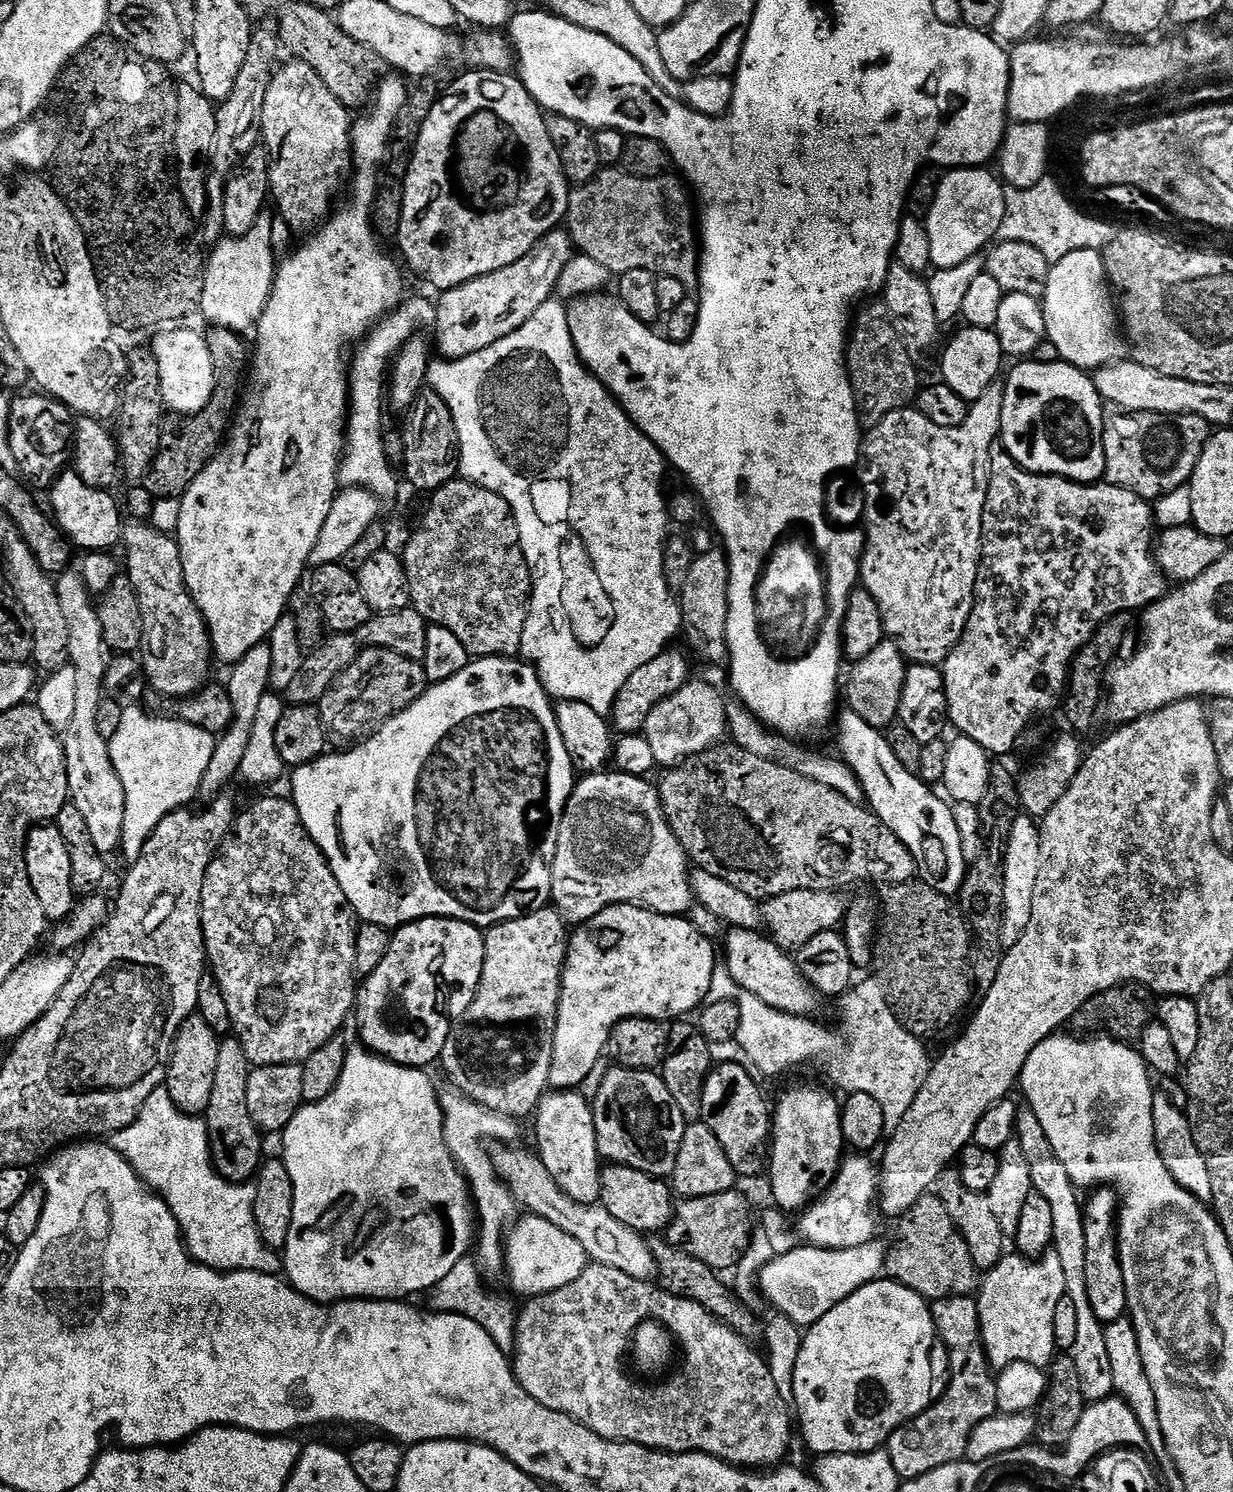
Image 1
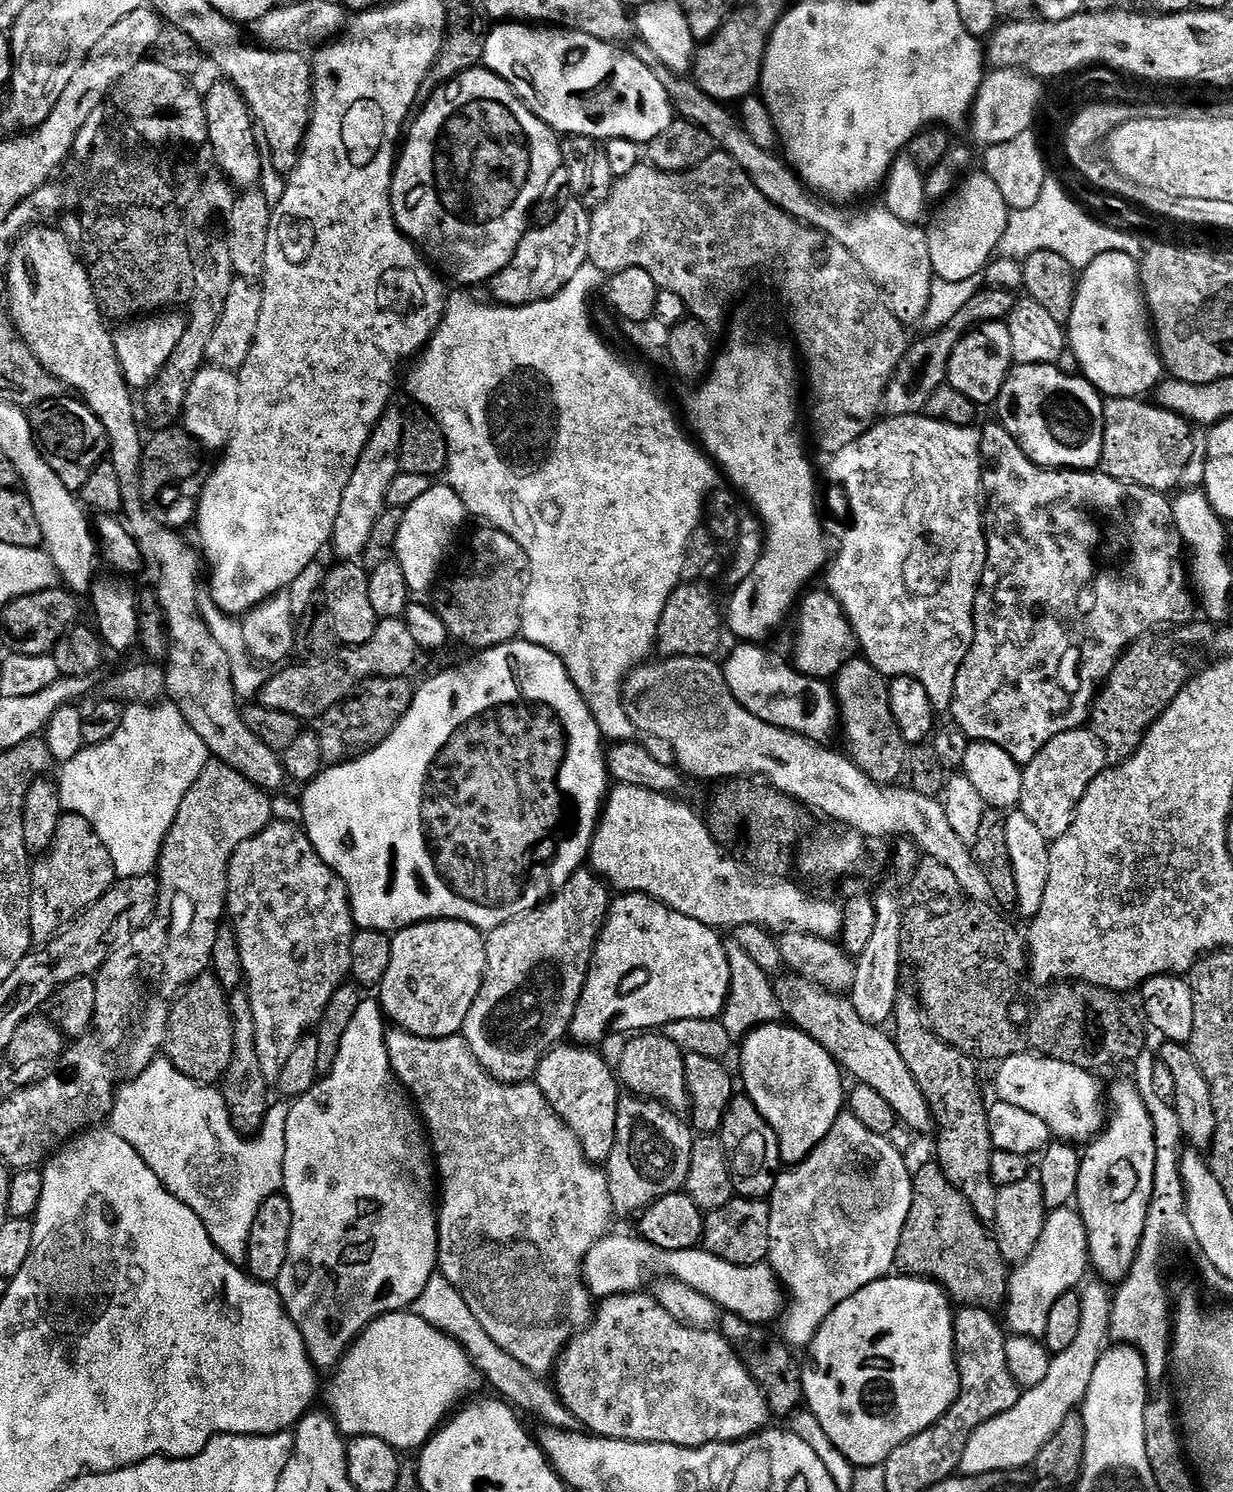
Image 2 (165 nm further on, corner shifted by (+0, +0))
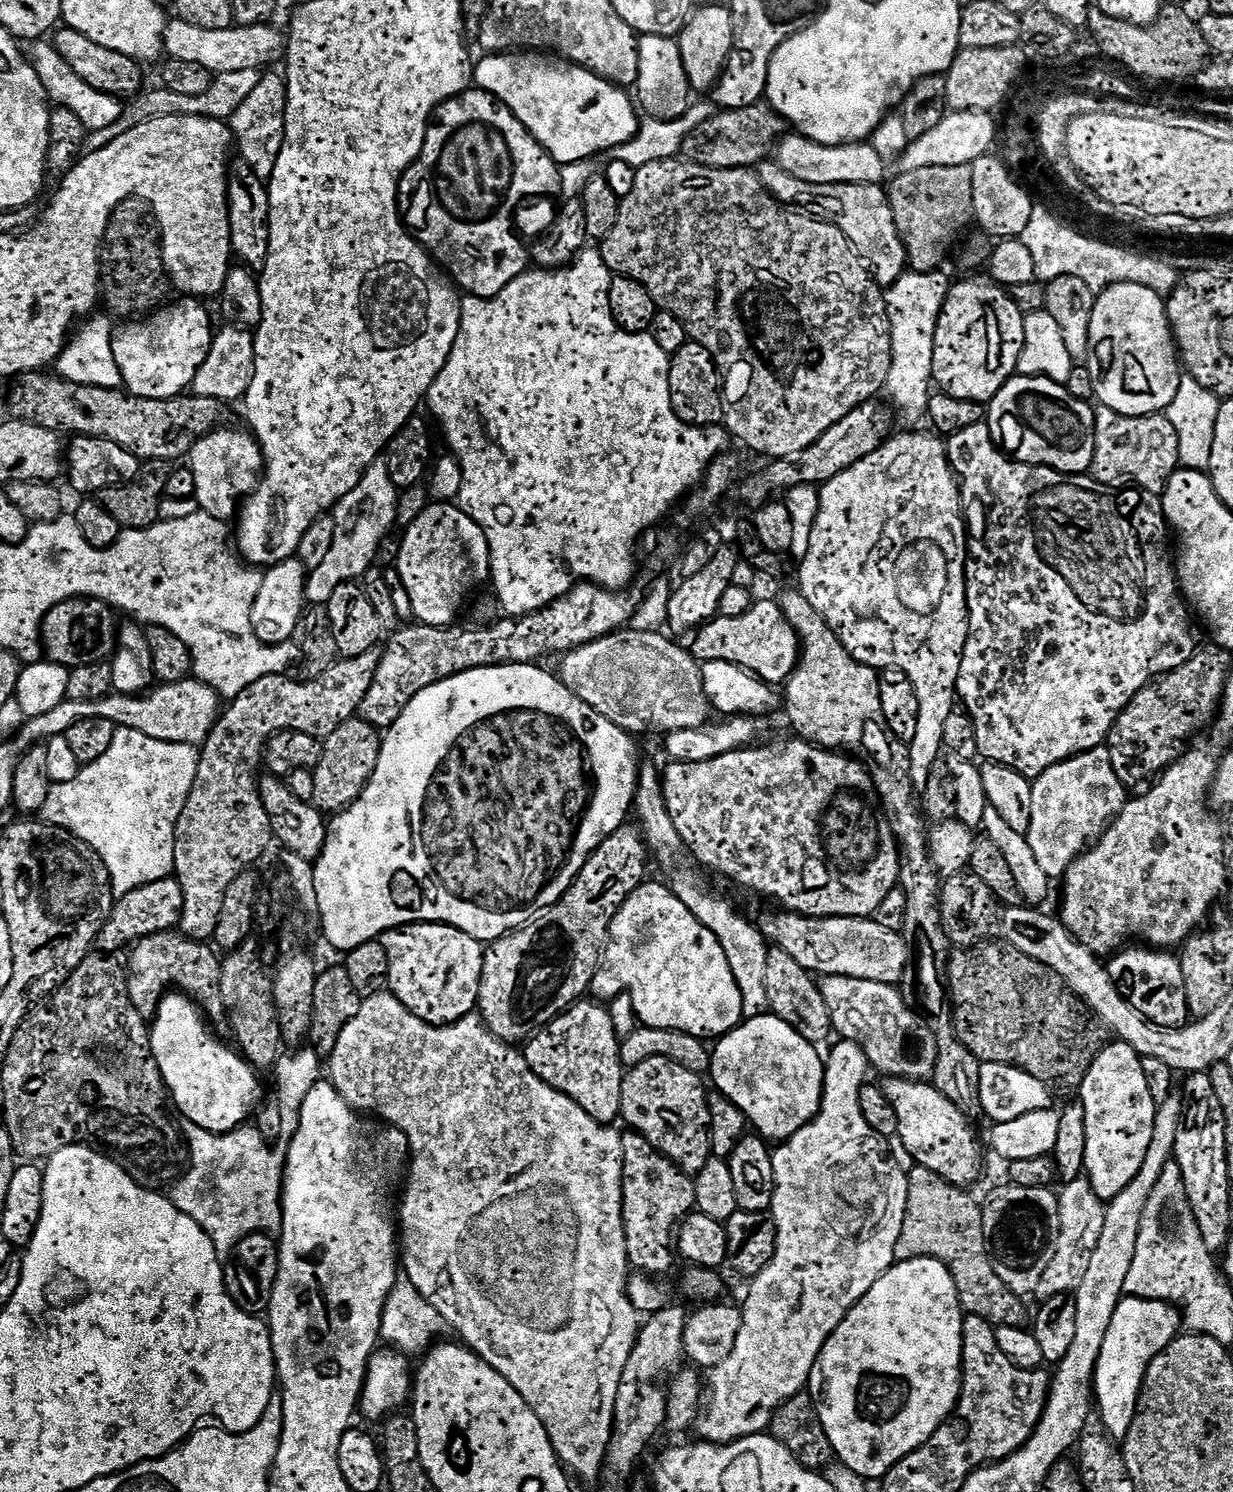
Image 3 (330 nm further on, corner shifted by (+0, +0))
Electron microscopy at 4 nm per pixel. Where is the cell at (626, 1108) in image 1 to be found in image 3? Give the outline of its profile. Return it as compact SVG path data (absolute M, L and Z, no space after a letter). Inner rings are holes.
M628 1130L623 1133L623 1138L624 1229L628 1262L637 1273L660 1278L663 1272L670 1271L675 1266L676 1260L678 1261L677 1253L674 1251L674 1237L677 1235L678 1225L696 1207L696 1181L689 1173L681 1170L674 1161L660 1153L644 1136Z

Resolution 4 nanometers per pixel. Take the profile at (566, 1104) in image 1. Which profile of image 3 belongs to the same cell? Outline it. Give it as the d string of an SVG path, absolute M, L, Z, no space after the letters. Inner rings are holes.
M584 998L573 1004L563 1016L551 1020L541 1032L536 1033L523 1045L522 1051L530 1070L538 1074L542 1082L578 1102L578 1106L582 1106L582 1110L586 1110L586 1114L590 1114L590 1118L594 1118L599 1124L612 1126L620 1116L622 1086L626 1075L626 1066L620 1061L620 1041L621 1037L616 1034L611 1011L603 1003Z

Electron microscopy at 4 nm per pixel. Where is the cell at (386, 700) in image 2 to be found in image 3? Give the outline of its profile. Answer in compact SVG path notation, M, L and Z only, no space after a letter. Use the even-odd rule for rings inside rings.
M353 718L342 722L342 726L338 726L338 730L334 730L334 734L327 736L322 743L322 758L312 773L314 798L311 805L325 814L339 814L366 790L378 766L382 732L368 720Z

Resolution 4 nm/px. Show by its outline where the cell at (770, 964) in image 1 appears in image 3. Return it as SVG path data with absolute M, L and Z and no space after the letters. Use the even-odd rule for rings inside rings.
M888 1078L883 1081L882 1087L886 1098L890 1098L894 1106L894 1114L898 1114L896 1136L904 1143L905 1150L916 1159L915 1163L926 1170L934 1170L934 1174L946 1178L946 1182L972 1186L968 1184L974 1183L984 1168L984 1152L976 1141L976 1132L972 1129L973 1121L964 1116L962 1110L958 1110L958 1106L954 1106L954 1102L950 1102L950 1098L943 1096L931 1083Z

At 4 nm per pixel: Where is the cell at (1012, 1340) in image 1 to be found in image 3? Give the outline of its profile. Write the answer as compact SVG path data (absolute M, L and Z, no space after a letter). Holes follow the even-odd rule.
M1087 1178L1079 1180L1069 1180L1063 1185L1064 1189L1059 1189L1060 1198L1060 1237L1058 1238L1058 1250L1054 1254L1054 1262L1050 1262L1046 1274L1042 1274L1042 1282L1038 1286L1035 1295L1041 1301L1049 1300L1055 1296L1075 1293L1078 1286L1082 1286L1082 1278L1086 1278L1086 1270L1090 1266L1090 1257L1094 1255L1094 1250L1098 1246L1098 1237L1102 1234L1102 1222L1104 1221L1105 1201L1094 1194L1094 1186Z

